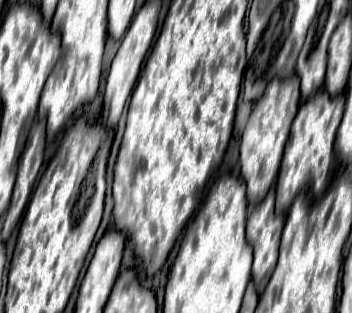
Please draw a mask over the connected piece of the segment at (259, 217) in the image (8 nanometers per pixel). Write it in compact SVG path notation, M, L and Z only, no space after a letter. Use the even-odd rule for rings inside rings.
M270 190L264 202L258 204L248 214L248 226L246 226L246 238L254 248L252 278L258 294L264 292L264 286L268 284L268 278L276 268L282 228L284 228L284 220L276 216L274 190Z

